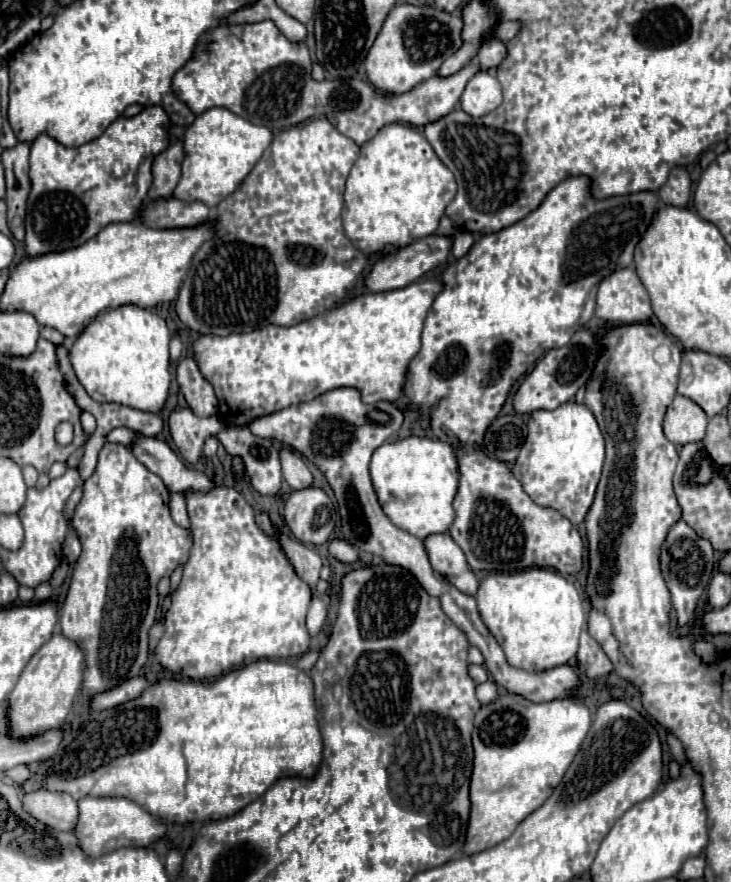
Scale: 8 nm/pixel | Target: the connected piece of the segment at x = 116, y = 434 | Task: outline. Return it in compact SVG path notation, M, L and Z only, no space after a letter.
M115 428L115 430L109 432L107 440L109 440L109 442L119 442L119 444L125 444L125 446L131 446L131 444L135 442L137 434L139 434L139 432L131 430L131 428Z

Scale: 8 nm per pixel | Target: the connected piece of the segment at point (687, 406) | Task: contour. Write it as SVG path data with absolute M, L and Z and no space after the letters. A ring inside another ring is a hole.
M675 396L671 406L667 408L665 420L663 420L663 432L673 444L689 444L689 442L699 442L705 436L707 428L707 416L701 412L701 408L685 398L685 396Z

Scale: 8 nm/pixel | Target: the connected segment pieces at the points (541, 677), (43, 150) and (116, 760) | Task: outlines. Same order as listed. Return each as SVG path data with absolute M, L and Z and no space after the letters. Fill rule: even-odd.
M337 388L317 396L311 402L295 404L281 412L261 416L249 424L249 430L255 436L277 440L285 446L291 446L323 472L329 486L333 488L339 506L345 540L363 552L381 556L387 564L397 564L405 568L409 574L417 578L417 582L425 588L425 592L439 598L443 612L453 620L453 624L457 624L457 628L461 628L461 632L465 632L467 640L481 650L485 658L485 668L489 670L489 676L495 680L495 684L531 702L549 702L567 696L569 692L573 692L573 688L579 682L577 670L573 666L557 666L545 672L527 672L509 666L501 646L491 636L491 632L487 630L487 626L483 624L477 612L475 596L463 594L453 584L449 584L447 578L435 572L429 564L423 542L411 536L409 532L397 528L395 524L391 524L391 520L381 510L381 504L375 496L371 476L369 476L369 460L373 450L379 448L383 442L387 442L391 436L395 436L401 424L403 424L403 412L395 404L391 402L363 404L359 390Z
M149 106L141 114L125 118L119 116L95 140L81 146L63 146L47 134L41 134L31 144L31 194L27 198L25 218L25 252L27 256L43 256L49 252L63 252L77 248L91 240L101 228L111 222L135 222L145 204L147 190L153 182L153 158L169 144L169 118L161 106Z
M257 660L253 664L247 664L239 670L231 670L223 676L219 676L215 682L199 682L199 680L161 680L153 686L149 686L137 700L131 700L127 704L121 704L117 708L99 712L95 720L91 720L85 730L79 734L77 740L73 740L67 748L67 752L61 756L59 764L55 766L55 772L47 778L45 788L67 792L75 800L83 796L121 796L127 800L133 800L141 804L147 812L161 816L169 822L209 822L209 820L221 820L227 816L237 814L247 804L255 802L269 786L273 786L281 778L313 778L317 774L317 768L323 762L323 738L319 730L317 720L317 704L315 704L315 692L313 692L313 680L307 672L299 670L295 664L285 660Z

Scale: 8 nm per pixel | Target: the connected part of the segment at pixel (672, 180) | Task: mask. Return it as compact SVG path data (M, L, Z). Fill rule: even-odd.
M675 166L669 172L669 180L661 186L659 198L663 204L671 206L687 206L691 196L691 178L683 166Z

